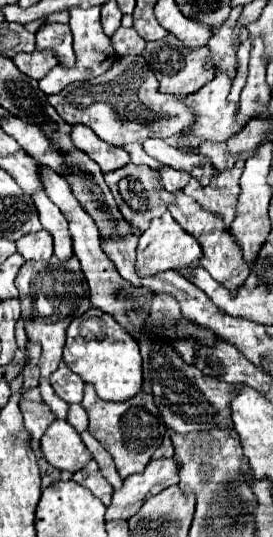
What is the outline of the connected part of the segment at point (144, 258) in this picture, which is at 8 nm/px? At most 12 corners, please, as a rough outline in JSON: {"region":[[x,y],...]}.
{"region":[[167,211],[139,237],[137,275],[181,271],[201,259]]}

